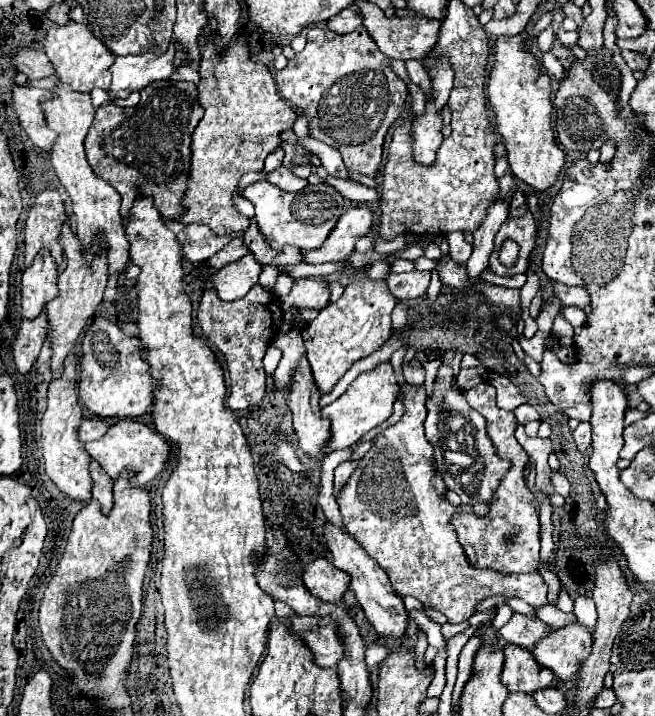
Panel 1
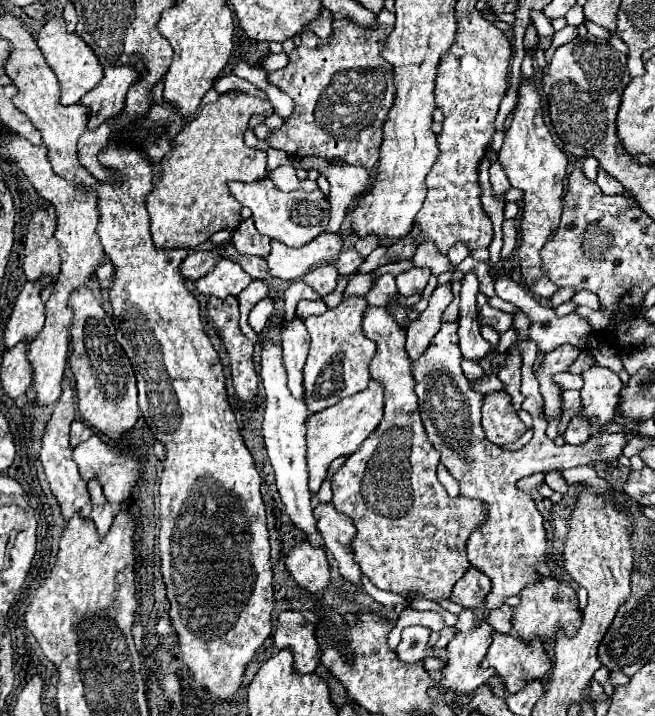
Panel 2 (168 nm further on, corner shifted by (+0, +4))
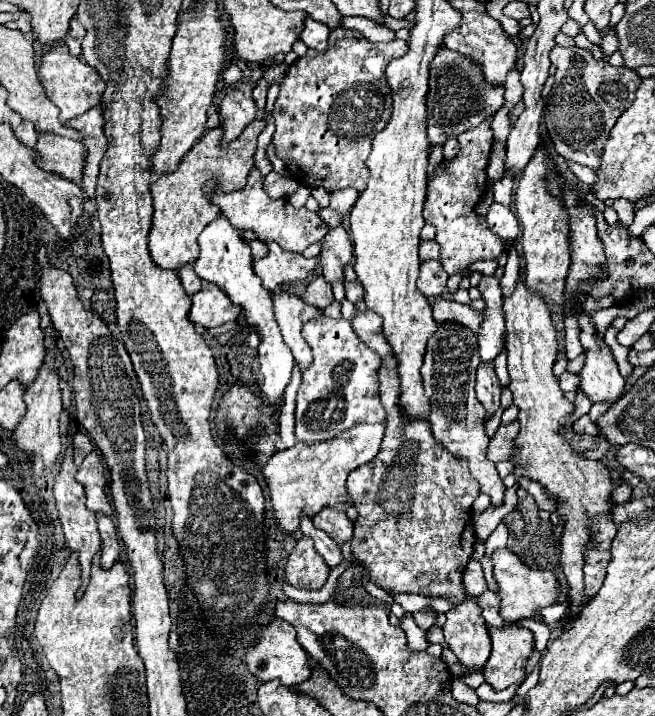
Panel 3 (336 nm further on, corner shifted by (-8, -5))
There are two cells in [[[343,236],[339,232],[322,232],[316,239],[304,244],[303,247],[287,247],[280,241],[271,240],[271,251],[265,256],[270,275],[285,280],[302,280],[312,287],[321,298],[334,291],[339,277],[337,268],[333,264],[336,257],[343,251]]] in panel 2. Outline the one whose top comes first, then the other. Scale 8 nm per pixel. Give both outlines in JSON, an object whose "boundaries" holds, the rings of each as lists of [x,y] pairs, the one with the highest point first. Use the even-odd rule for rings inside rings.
{"boundaries":[[[[322,232],[303,247],[287,247],[271,240],[271,251],[265,256],[270,275],[285,280],[301,280],[311,268],[336,262],[343,251],[343,236],[339,232]]],[[[333,263],[317,265],[317,267],[311,268],[301,280],[323,298],[332,293],[336,287],[336,280],[339,277],[336,269]]]]}

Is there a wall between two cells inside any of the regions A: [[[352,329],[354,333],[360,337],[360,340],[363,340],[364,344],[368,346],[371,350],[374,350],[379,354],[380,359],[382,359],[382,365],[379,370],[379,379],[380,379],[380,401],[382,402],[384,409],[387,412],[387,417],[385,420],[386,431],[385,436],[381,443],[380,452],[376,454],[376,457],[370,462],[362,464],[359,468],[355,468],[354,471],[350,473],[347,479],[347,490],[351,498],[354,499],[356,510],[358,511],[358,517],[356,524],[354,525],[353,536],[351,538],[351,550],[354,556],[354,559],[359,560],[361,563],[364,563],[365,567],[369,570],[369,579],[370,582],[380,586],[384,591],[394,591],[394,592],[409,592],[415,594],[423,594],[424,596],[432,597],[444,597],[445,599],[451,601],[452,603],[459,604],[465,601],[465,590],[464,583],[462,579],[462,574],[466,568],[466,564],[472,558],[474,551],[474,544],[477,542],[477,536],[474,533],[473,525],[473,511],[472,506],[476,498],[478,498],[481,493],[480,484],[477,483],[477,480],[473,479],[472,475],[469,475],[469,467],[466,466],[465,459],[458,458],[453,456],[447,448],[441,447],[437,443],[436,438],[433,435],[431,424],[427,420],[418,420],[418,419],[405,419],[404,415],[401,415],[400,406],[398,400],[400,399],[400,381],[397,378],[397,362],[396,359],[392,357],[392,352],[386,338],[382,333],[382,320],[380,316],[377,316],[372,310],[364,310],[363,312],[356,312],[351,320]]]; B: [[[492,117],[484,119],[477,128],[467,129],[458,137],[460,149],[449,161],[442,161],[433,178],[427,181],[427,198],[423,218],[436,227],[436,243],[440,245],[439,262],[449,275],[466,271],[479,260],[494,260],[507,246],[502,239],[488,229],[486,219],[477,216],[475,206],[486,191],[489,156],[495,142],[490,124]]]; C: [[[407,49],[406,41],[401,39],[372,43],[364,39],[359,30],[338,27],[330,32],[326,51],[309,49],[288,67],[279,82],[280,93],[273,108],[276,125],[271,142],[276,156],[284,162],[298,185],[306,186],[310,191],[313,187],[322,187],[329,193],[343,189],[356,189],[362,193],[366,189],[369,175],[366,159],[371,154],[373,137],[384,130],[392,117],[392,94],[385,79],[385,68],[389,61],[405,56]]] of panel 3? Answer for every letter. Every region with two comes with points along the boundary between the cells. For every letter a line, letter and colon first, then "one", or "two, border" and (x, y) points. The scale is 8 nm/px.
A: one
B: one
C: one

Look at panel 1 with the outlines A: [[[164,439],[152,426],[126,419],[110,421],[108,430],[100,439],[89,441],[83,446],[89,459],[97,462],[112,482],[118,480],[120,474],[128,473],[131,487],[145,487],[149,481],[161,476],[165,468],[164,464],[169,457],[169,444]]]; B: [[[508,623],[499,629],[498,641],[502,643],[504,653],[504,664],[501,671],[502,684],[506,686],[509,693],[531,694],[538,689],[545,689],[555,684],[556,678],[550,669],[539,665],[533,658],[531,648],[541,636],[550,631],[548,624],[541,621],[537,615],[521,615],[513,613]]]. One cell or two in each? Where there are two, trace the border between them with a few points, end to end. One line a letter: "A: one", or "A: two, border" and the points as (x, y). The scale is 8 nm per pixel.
A: one
B: two, border (502, 645), (513, 643), (530, 650)

